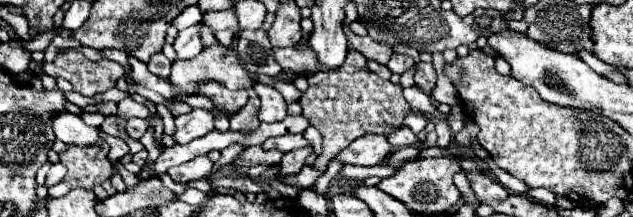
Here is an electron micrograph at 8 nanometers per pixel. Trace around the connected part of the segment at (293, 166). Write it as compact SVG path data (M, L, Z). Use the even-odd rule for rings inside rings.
M305 147L305 149L297 149L297 151L291 151L291 153L285 153L283 159L281 159L281 171L279 171L279 177L285 179L285 175L297 175L297 171L301 171L303 167L303 161L311 155L311 147Z

